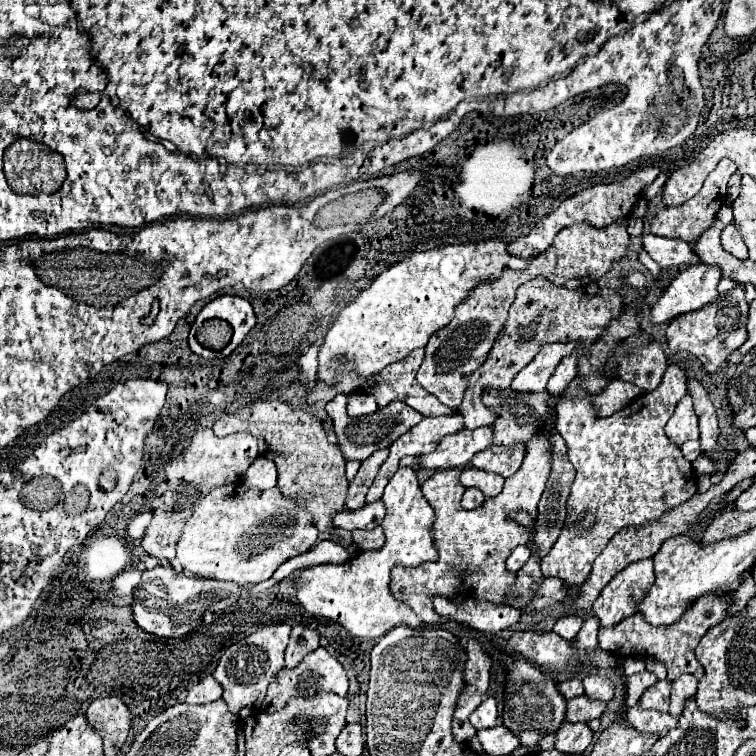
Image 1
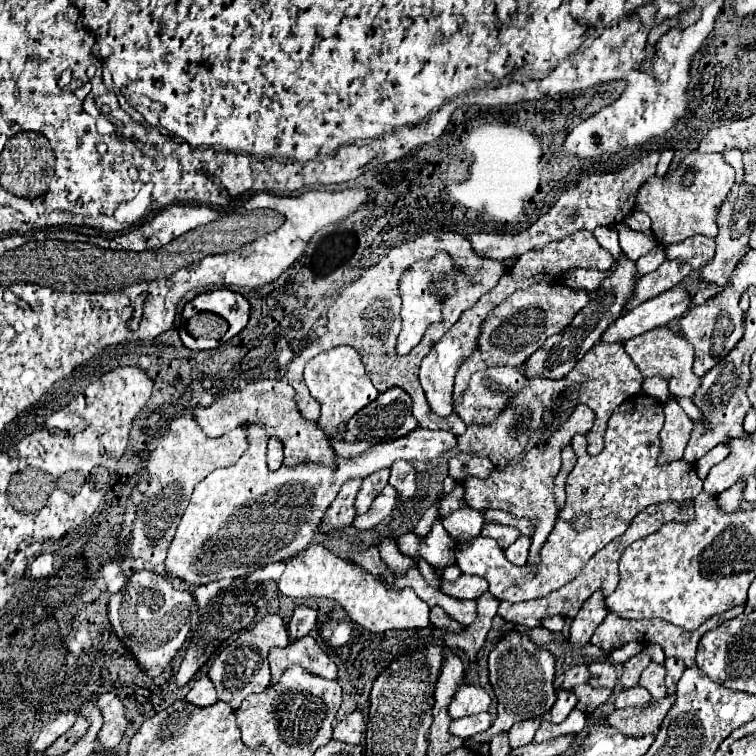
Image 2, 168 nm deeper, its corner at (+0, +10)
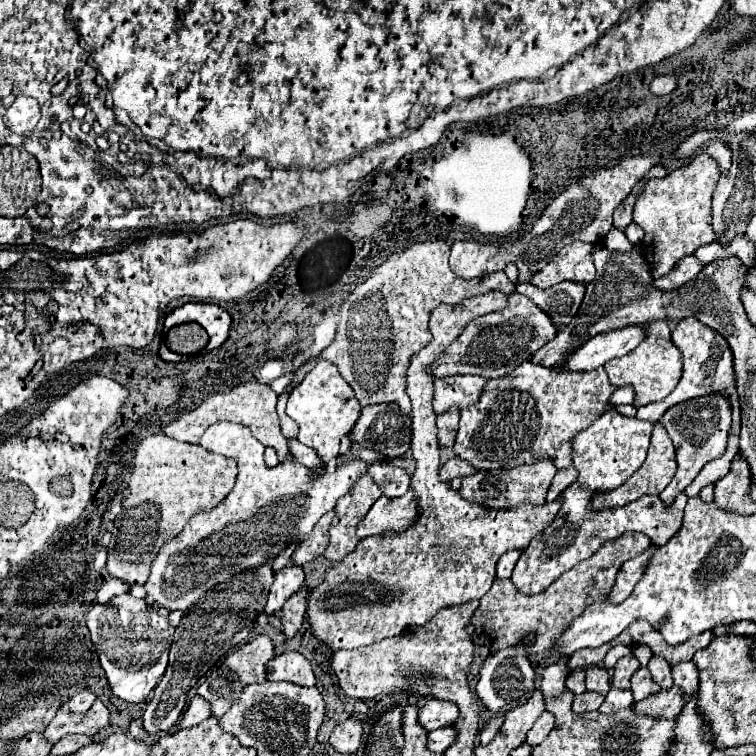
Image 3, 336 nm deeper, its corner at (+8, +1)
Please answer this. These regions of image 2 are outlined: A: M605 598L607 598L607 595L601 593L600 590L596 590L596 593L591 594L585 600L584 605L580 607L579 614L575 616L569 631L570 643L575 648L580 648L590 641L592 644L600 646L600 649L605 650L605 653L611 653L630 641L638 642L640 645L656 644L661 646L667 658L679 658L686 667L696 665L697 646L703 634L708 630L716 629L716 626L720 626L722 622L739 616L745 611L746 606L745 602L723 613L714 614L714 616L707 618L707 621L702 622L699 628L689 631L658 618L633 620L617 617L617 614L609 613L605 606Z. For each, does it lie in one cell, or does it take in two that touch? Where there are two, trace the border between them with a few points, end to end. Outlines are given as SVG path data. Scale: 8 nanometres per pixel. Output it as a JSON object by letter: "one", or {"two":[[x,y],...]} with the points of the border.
{"A":{"two":[[609,613],[595,628],[591,638],[588,640]]}}

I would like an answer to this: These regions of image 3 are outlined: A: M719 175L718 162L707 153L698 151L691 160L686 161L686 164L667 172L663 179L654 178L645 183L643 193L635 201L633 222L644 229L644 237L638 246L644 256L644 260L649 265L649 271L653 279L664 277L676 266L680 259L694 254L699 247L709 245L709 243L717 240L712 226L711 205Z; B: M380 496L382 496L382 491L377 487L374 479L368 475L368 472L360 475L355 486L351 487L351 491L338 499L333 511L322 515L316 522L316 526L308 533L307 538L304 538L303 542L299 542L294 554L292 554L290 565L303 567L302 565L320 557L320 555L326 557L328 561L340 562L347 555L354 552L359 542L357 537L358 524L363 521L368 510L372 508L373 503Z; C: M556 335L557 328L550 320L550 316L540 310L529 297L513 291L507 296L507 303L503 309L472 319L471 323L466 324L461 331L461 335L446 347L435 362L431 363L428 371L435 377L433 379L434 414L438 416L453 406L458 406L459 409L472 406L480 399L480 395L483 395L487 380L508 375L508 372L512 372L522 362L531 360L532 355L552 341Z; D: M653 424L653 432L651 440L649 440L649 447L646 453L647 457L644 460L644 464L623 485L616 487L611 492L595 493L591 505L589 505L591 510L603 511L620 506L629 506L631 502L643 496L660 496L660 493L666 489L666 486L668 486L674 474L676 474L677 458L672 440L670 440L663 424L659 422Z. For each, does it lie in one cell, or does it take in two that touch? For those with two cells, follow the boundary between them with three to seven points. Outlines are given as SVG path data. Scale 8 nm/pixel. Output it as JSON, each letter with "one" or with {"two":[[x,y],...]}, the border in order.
{"A":"one","B":{"two":[[333,510],[334,513],[327,529],[328,542],[323,550],[323,554]]},"C":{"two":[[435,377],[453,374],[473,374],[484,376],[487,379]]},"D":"one"}

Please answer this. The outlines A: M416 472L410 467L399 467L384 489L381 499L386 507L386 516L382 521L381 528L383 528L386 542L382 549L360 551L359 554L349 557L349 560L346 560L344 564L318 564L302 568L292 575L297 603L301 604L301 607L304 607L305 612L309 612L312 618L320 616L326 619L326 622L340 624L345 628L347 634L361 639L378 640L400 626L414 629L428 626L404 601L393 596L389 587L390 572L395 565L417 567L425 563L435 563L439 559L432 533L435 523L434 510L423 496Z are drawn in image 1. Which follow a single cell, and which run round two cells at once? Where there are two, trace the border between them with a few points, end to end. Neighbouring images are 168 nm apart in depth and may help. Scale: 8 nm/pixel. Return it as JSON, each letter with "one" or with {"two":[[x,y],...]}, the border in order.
{"A":"one"}

